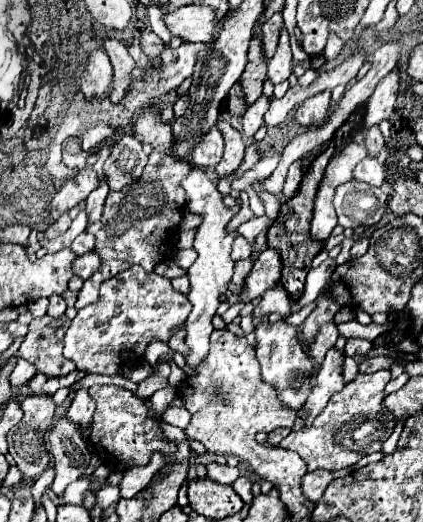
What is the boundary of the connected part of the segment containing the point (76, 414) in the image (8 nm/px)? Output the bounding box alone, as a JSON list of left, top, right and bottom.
[67,387,95,431]

